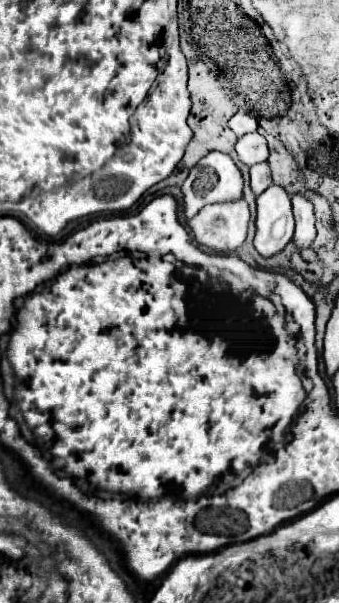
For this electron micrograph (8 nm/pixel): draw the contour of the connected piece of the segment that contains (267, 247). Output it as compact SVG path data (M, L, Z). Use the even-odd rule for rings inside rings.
M270 185L260 199L256 199L256 205L254 247L262 257L272 257L288 245L294 233L290 197L282 187Z

